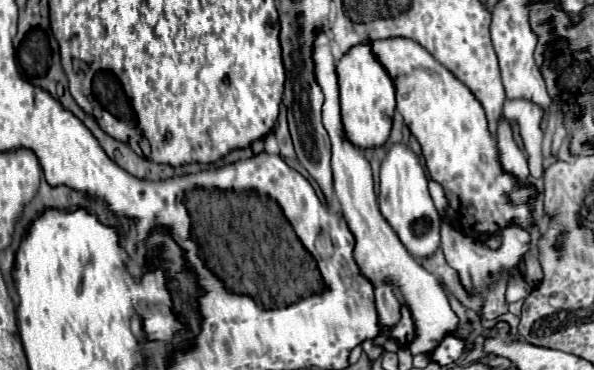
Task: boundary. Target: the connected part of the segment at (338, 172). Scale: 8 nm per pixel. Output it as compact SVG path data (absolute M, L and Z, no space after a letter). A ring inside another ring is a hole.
M323 30L315 32L315 42L313 42L313 64L315 64L315 80L325 96L323 100L323 126L329 134L331 140L331 168L333 168L333 184L335 184L335 198L341 204L343 218L349 224L349 230L353 232L357 244L355 244L355 262L359 264L361 272L371 280L371 282L389 282L397 286L403 302L409 306L413 320L415 320L415 330L417 338L409 344L411 354L427 354L431 352L445 334L453 332L457 328L457 316L449 306L445 290L439 286L439 280L427 272L401 244L389 222L381 216L377 196L373 190L373 178L371 178L371 166L367 158L361 154L357 146L353 146L345 132L343 132L343 122L341 122L341 106L339 106L339 84L337 84L337 72L335 72L335 62L329 46L329 36Z

